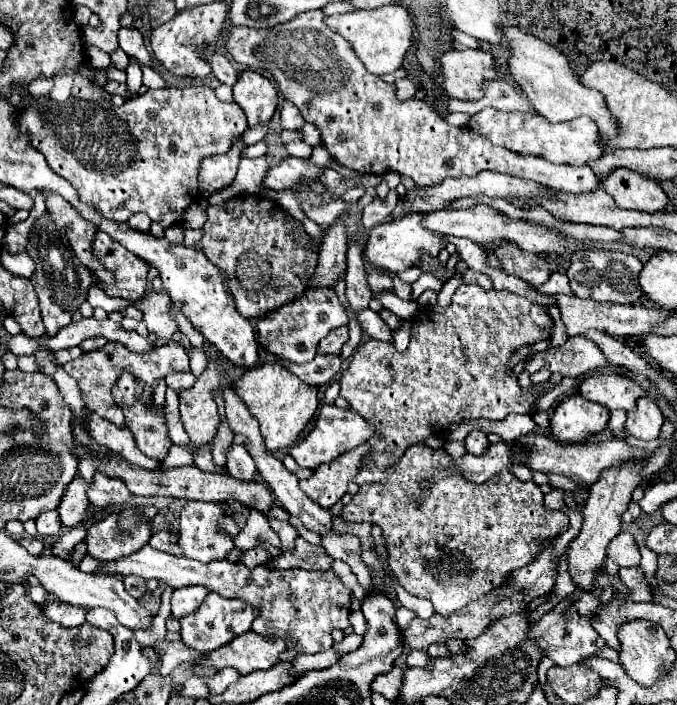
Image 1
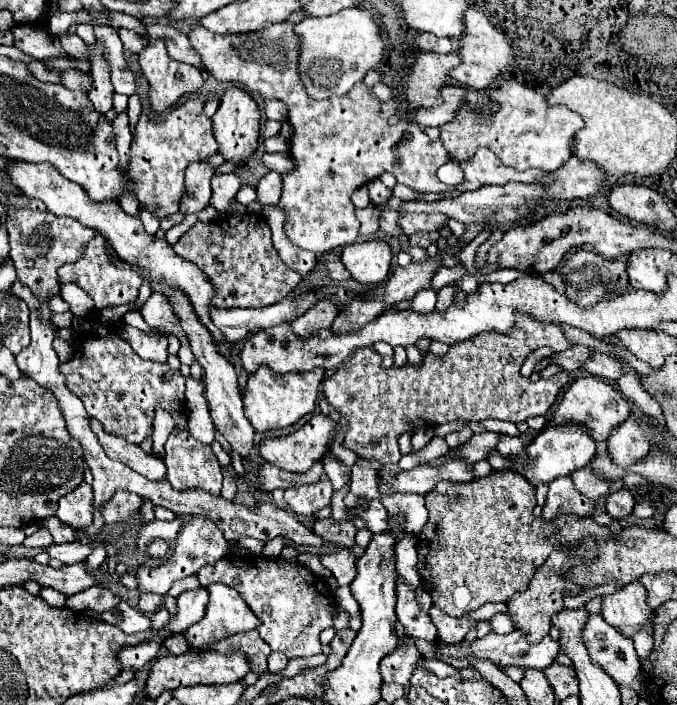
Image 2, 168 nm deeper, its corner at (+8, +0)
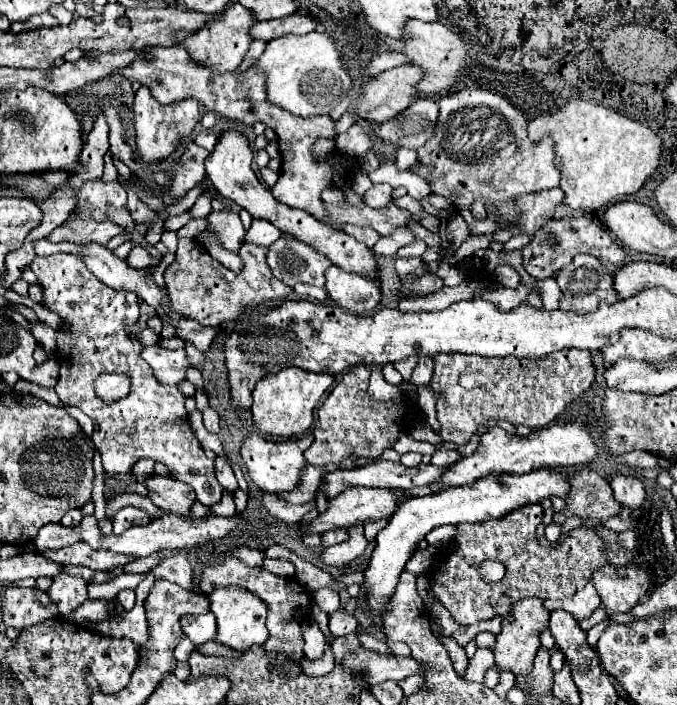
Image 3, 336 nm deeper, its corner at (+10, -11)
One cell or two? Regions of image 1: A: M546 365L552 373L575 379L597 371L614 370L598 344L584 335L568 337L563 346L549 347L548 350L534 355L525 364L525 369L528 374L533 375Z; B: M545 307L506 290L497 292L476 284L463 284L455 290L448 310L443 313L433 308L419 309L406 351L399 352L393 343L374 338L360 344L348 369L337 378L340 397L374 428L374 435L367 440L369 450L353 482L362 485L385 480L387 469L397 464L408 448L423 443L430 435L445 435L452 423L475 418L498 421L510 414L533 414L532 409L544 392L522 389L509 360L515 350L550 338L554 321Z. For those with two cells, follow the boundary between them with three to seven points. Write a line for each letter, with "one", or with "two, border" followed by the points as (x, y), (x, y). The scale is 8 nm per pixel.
A: one
B: one

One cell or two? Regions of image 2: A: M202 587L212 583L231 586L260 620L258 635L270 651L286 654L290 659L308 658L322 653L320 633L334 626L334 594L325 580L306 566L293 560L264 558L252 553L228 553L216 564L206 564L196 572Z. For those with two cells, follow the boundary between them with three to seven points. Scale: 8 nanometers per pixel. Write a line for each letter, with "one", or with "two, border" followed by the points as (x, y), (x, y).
A: one

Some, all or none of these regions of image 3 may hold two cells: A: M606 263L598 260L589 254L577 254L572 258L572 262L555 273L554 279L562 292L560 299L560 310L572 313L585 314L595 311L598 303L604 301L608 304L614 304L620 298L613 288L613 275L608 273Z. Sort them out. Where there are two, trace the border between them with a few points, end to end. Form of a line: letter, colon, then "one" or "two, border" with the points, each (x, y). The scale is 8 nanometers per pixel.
A: one

